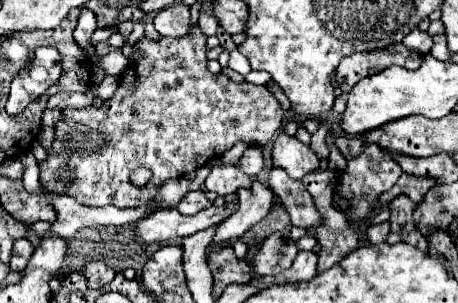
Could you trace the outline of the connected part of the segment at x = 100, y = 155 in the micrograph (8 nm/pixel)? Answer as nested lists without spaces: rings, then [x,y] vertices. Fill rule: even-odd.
[[[191,25],[183,37],[161,37],[157,41],[141,37],[137,43],[133,43],[133,47],[139,51],[139,57],[129,61],[111,99],[103,101],[101,107],[65,107],[61,111],[61,119],[55,125],[53,145],[47,151],[47,159],[39,163],[41,185],[51,193],[69,195],[87,207],[115,205],[123,209],[155,205],[159,187],[167,179],[181,179],[197,171],[199,167],[229,151],[237,141],[245,141],[249,145],[267,145],[281,129],[283,109],[267,87],[257,87],[253,83],[233,83],[227,75],[213,75],[207,69],[205,39],[207,35],[199,29],[199,25]],[[63,167],[73,173],[69,183],[57,177],[57,171]],[[137,167],[151,171],[147,185],[139,187],[131,183],[131,171]]]

